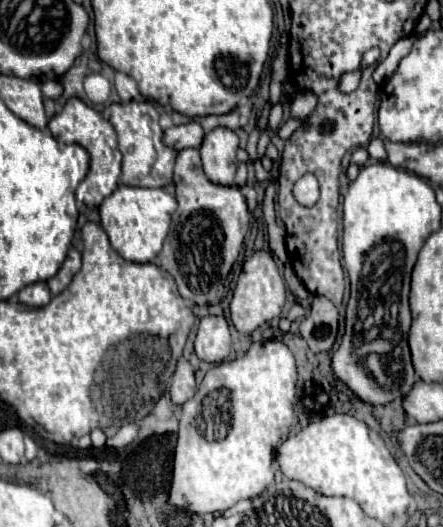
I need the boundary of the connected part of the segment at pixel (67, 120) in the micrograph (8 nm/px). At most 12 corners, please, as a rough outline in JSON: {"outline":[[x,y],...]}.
{"outline":[[80,98],[48,122],[80,144],[90,170],[75,197],[96,208],[116,190],[122,154],[114,126]]}

